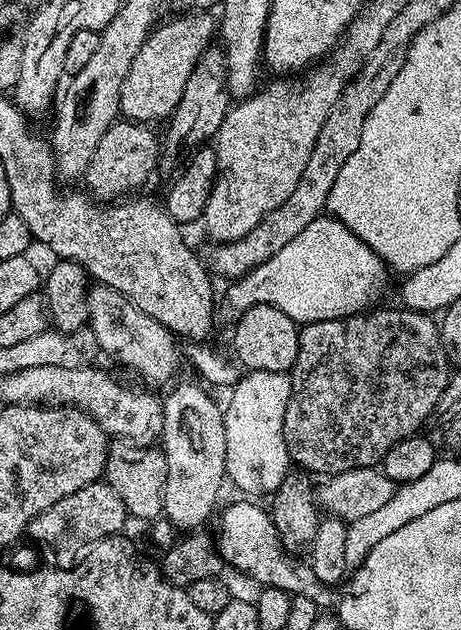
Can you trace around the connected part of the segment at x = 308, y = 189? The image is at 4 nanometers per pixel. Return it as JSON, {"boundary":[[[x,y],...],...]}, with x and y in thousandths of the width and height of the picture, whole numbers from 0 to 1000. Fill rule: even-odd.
{"boundary":[[[839,90],[831,103],[813,97],[813,110],[805,103],[787,103],[770,124],[761,127],[744,141],[744,149],[731,157],[722,176],[705,189],[696,208],[688,214],[688,227],[679,233],[679,246],[670,246],[670,259],[662,259],[662,271],[627,316],[610,322],[584,341],[575,344],[540,370],[512,383],[475,386],[464,390],[466,397],[458,402],[453,421],[490,443],[516,443],[529,440],[540,430],[549,430],[575,411],[601,405],[618,386],[629,386],[679,348],[688,348],[709,330],[709,311],[714,303],[722,303],[722,290],[738,275],[740,265],[748,265],[748,252],[774,240],[774,227],[783,227],[783,202],[792,202],[792,189],[809,170],[818,170],[818,157],[835,151],[844,132],[852,132],[848,124],[848,97],[857,90]]]}

